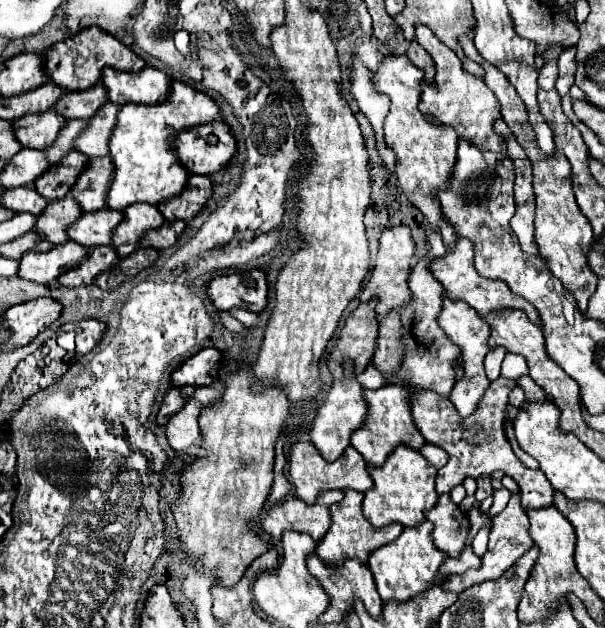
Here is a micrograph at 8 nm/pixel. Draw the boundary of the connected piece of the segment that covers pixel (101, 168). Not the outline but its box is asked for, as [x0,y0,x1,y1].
[70,156,112,212]

